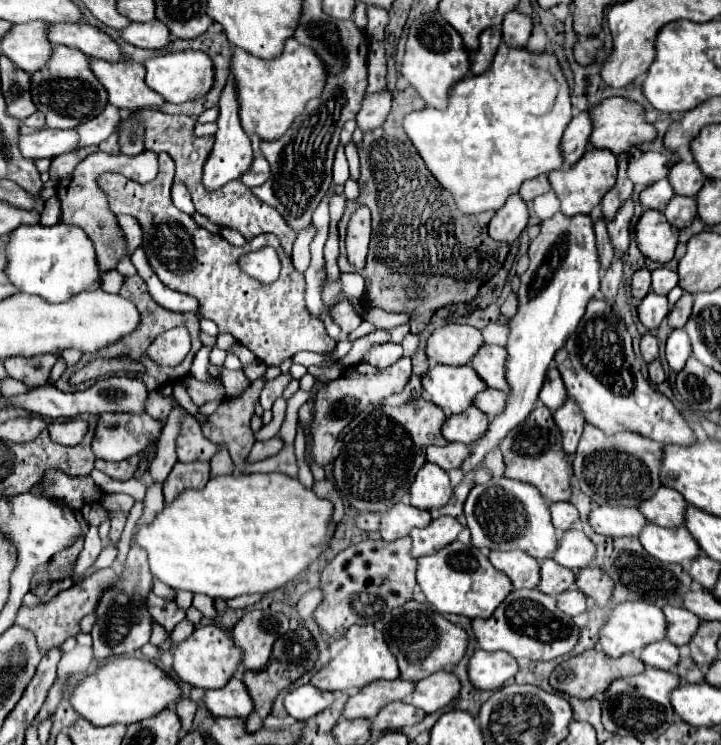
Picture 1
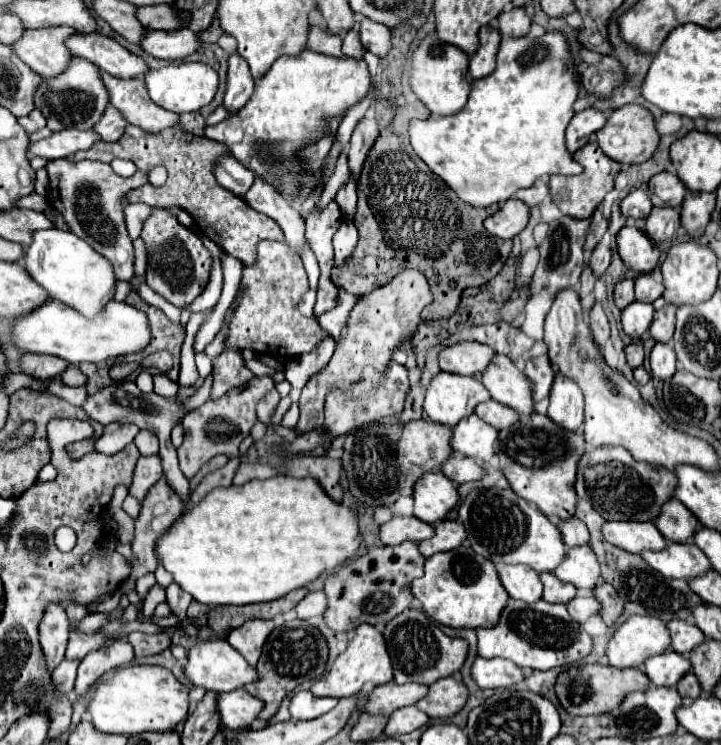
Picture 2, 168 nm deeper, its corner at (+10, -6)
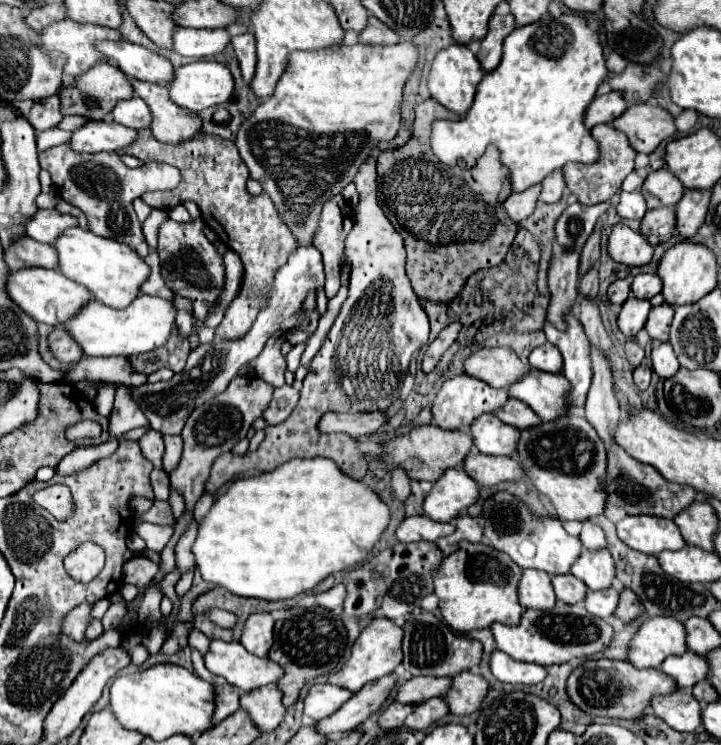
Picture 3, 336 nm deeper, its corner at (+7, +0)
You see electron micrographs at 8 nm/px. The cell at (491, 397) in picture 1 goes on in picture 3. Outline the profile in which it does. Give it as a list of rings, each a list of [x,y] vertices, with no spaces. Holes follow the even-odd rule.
[[[509,398],[501,408],[497,408],[493,412],[499,420],[503,420],[505,424],[511,424],[515,428],[531,428],[535,424],[539,424],[539,416],[523,402],[515,400],[515,398]]]

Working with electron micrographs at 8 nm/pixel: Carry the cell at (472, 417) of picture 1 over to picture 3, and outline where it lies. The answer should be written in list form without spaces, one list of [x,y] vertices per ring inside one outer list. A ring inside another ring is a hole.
[[[481,414],[469,426],[473,444],[479,452],[491,456],[509,456],[519,440],[519,430],[503,424],[493,414]]]

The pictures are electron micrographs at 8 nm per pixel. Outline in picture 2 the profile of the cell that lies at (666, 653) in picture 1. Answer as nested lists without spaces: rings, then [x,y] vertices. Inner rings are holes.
[[[670,648],[664,654],[648,658],[642,670],[646,672],[654,686],[676,686],[692,670],[692,664],[688,656],[676,654]]]

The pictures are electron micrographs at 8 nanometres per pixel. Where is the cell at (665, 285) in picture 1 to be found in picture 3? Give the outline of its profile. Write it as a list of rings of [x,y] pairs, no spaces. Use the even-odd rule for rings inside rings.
[[[637,274],[631,284],[631,294],[635,298],[651,300],[655,294],[661,292],[661,278],[657,274]]]

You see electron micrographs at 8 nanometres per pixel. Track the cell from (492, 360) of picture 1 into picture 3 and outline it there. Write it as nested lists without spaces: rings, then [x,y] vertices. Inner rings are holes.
[[[529,368],[515,384],[507,388],[509,398],[525,402],[543,422],[555,420],[567,412],[563,396],[569,392],[569,384],[561,374]]]

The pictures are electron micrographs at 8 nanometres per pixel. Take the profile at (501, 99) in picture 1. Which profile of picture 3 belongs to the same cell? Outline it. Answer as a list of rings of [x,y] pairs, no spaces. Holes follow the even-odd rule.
[[[547,16],[533,24],[515,28],[503,42],[501,64],[479,82],[469,112],[459,116],[459,120],[435,120],[435,124],[431,124],[431,150],[435,150],[435,156],[447,166],[455,166],[459,160],[473,166],[485,154],[485,148],[495,144],[501,152],[501,162],[509,168],[513,192],[523,192],[525,188],[539,184],[539,180],[553,170],[563,168],[567,162],[593,164],[599,158],[599,148],[591,138],[591,132],[583,126],[583,114],[607,76],[609,70],[603,60],[603,48],[597,32],[587,26],[583,16]]]

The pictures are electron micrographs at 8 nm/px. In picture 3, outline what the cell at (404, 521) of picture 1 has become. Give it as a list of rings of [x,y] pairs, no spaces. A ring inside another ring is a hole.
[[[407,516],[395,530],[397,540],[401,542],[417,542],[429,540],[435,542],[441,536],[449,536],[455,530],[453,522],[433,522],[427,516]]]

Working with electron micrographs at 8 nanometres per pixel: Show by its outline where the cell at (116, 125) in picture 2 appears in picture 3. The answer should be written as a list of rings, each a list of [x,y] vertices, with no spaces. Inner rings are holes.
[[[137,96],[117,102],[111,116],[117,124],[125,124],[127,128],[135,128],[135,130],[147,128],[151,122],[151,112],[149,112],[147,104]]]

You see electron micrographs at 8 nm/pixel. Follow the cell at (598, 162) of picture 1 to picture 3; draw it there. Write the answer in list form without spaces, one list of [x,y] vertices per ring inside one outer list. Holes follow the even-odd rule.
[[[599,124],[591,130],[591,136],[597,140],[599,144],[599,160],[591,166],[585,166],[585,164],[577,164],[577,162],[571,162],[563,168],[563,176],[565,176],[565,184],[569,188],[569,192],[573,196],[577,196],[579,204],[585,204],[585,206],[591,206],[591,204],[599,204],[599,202],[607,202],[609,196],[617,194],[621,190],[621,182],[633,172],[633,166],[635,166],[635,156],[637,152],[629,146],[627,142],[627,136],[625,134],[619,134],[615,128],[607,126],[607,124]]]

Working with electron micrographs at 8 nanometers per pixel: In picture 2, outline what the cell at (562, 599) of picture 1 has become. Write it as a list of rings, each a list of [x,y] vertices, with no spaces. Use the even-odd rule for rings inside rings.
[[[578,589],[572,602],[568,602],[568,612],[576,622],[586,622],[590,616],[596,616],[600,612],[600,602],[596,600],[592,592]]]

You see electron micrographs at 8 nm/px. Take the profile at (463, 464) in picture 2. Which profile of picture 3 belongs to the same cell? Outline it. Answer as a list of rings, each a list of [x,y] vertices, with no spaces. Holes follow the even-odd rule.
[[[471,452],[463,460],[463,470],[481,486],[495,486],[503,480],[519,480],[523,478],[521,464],[509,456],[485,456],[479,452]]]

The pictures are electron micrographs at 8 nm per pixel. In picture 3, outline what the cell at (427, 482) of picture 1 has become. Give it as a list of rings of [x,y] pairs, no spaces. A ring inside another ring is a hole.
[[[449,468],[423,500],[425,514],[435,522],[451,522],[479,496],[479,484],[463,470]]]

